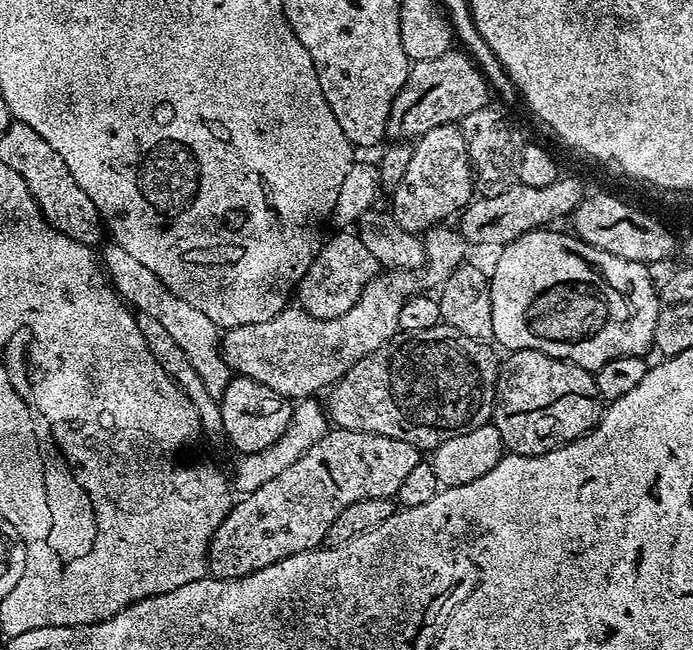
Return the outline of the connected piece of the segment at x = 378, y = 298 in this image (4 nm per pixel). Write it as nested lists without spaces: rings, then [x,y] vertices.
[[[433,226],[423,233],[425,261],[419,274],[412,270],[384,270],[373,275],[362,290],[358,302],[354,302],[354,306],[350,306],[350,310],[338,318],[314,318],[299,306],[286,306],[277,316],[266,318],[264,322],[229,328],[223,333],[219,342],[220,357],[224,359],[226,366],[231,368],[235,375],[254,378],[254,382],[262,382],[262,386],[270,386],[270,390],[288,397],[292,402],[311,397],[316,394],[319,388],[327,389],[342,379],[346,370],[350,370],[350,366],[354,366],[354,362],[366,358],[366,354],[378,350],[378,346],[382,346],[390,337],[396,335],[398,310],[402,308],[402,302],[406,302],[408,296],[417,295],[423,289],[420,288],[423,284],[433,284],[433,286],[443,284],[445,278],[458,265],[465,263],[466,241],[460,237],[460,233],[455,227],[444,227],[448,226]]]

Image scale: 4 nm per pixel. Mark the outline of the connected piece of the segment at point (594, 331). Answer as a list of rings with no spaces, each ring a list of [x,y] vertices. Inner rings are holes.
[[[551,227],[536,228],[533,232],[522,234],[522,238],[512,240],[499,249],[500,257],[496,265],[490,268],[490,279],[492,282],[492,305],[494,306],[494,330],[492,340],[500,343],[504,350],[515,350],[518,348],[529,348],[538,350],[542,354],[550,354],[559,360],[569,360],[589,370],[602,367],[619,356],[644,356],[647,348],[653,347],[654,326],[658,322],[658,314],[662,307],[662,301],[658,295],[657,285],[652,284],[652,276],[649,265],[630,262],[626,258],[618,258],[618,254],[606,254],[606,250],[598,250],[598,246],[590,246],[582,242],[574,234],[564,232],[552,232]]]

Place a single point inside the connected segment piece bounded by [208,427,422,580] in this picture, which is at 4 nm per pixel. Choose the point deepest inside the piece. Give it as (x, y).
(289, 515)

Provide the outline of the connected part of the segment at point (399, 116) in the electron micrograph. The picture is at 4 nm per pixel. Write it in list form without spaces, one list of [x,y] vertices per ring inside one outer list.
[[[456,51],[442,54],[442,58],[417,60],[409,67],[408,77],[392,100],[384,126],[384,134],[389,141],[415,141],[434,130],[434,126],[467,121],[489,107],[490,89],[485,76],[466,51]]]

